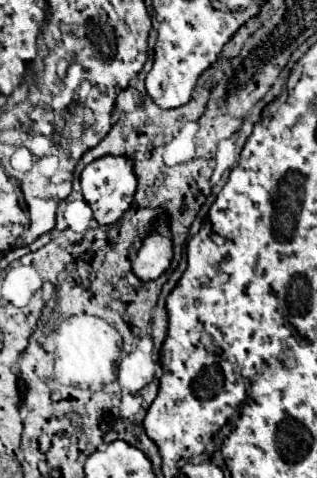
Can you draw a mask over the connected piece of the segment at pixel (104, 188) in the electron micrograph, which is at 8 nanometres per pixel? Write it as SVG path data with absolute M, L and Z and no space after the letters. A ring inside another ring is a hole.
M106 155L95 159L81 173L80 185L84 199L93 211L99 225L109 225L117 221L131 207L137 191L137 175L133 169L133 159L123 155Z

